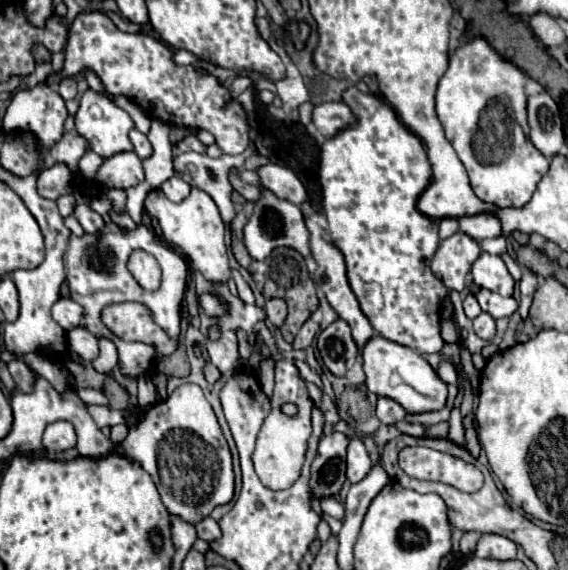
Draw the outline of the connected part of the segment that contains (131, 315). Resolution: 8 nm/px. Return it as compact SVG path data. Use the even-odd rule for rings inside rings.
M131 302L111 305L103 311L103 321L123 341L141 341L153 345L155 361L177 349L177 339L167 337L167 333L159 329L145 306L131 306ZM119 316L125 316L126 319L120 323Z

